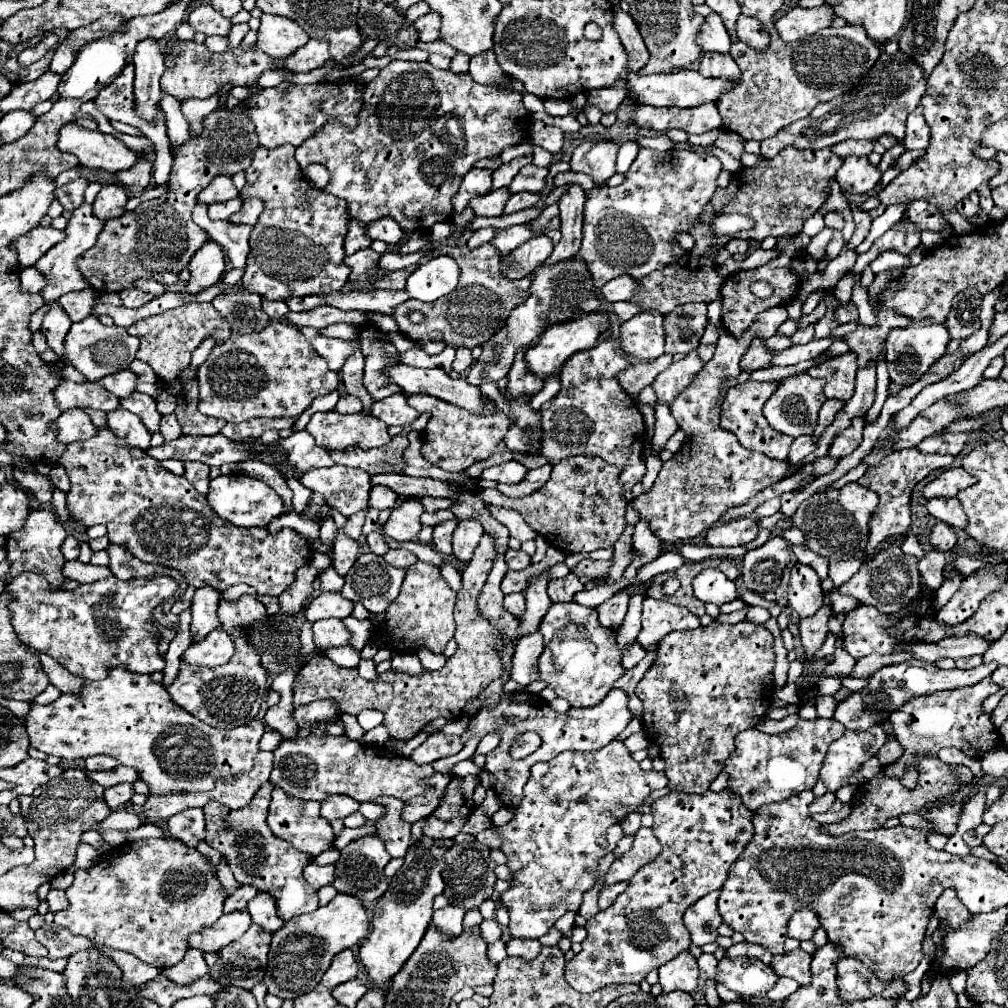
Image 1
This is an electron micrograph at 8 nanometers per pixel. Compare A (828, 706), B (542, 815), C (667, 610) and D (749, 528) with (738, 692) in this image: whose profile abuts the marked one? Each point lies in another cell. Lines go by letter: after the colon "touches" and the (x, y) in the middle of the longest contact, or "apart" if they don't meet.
A: apart
B: touches (666, 778)
C: touches (674, 631)
D: apart

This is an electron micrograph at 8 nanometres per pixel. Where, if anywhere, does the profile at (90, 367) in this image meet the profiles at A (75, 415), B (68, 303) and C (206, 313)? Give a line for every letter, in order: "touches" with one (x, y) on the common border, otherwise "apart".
A: apart
B: touches (81, 320)
C: touches (134, 336)

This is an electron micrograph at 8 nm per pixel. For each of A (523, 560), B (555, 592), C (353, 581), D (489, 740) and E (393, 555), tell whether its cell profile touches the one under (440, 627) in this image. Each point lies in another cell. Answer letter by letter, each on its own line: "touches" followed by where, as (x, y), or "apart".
A: apart
B: apart
C: touches (397, 594)
D: apart
E: touches (410, 565)

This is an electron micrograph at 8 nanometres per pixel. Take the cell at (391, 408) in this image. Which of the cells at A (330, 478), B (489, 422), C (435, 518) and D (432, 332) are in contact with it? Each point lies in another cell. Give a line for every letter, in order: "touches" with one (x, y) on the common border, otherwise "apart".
A: apart
B: touches (412, 406)
C: apart
D: apart

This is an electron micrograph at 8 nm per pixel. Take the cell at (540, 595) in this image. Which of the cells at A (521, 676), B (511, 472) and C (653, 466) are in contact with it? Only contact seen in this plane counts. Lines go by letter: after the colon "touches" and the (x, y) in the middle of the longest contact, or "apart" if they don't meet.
A: touches (530, 633)
B: apart
C: apart

